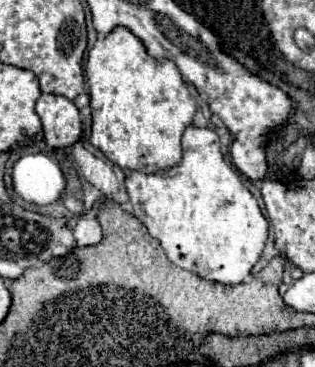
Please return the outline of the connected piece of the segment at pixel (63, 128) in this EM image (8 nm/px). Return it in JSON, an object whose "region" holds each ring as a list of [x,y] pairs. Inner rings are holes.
{"region":[[[40,95],[36,113],[44,127],[46,145],[52,149],[70,147],[82,135],[82,121],[76,105],[60,95]]]}

